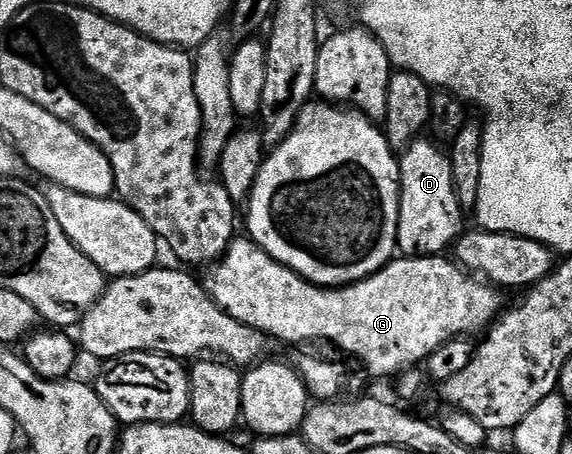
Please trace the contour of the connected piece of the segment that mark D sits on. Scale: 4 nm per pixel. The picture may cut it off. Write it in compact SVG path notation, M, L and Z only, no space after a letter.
M430 139L413 141L401 154L398 170L402 176L402 194L398 212L397 252L403 257L436 257L445 254L447 252L445 249L449 245L451 248L464 233L464 228L462 229L464 210L460 207L460 199L456 197L449 152L441 144Z

